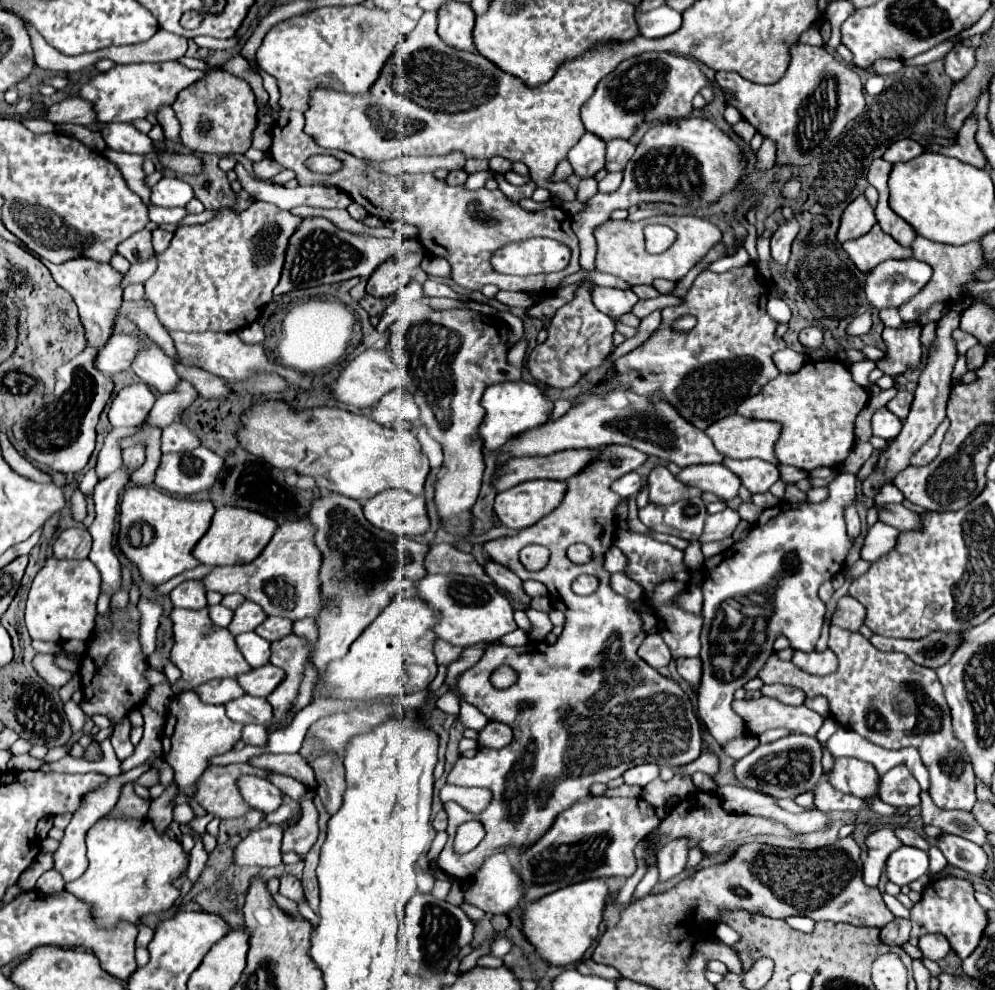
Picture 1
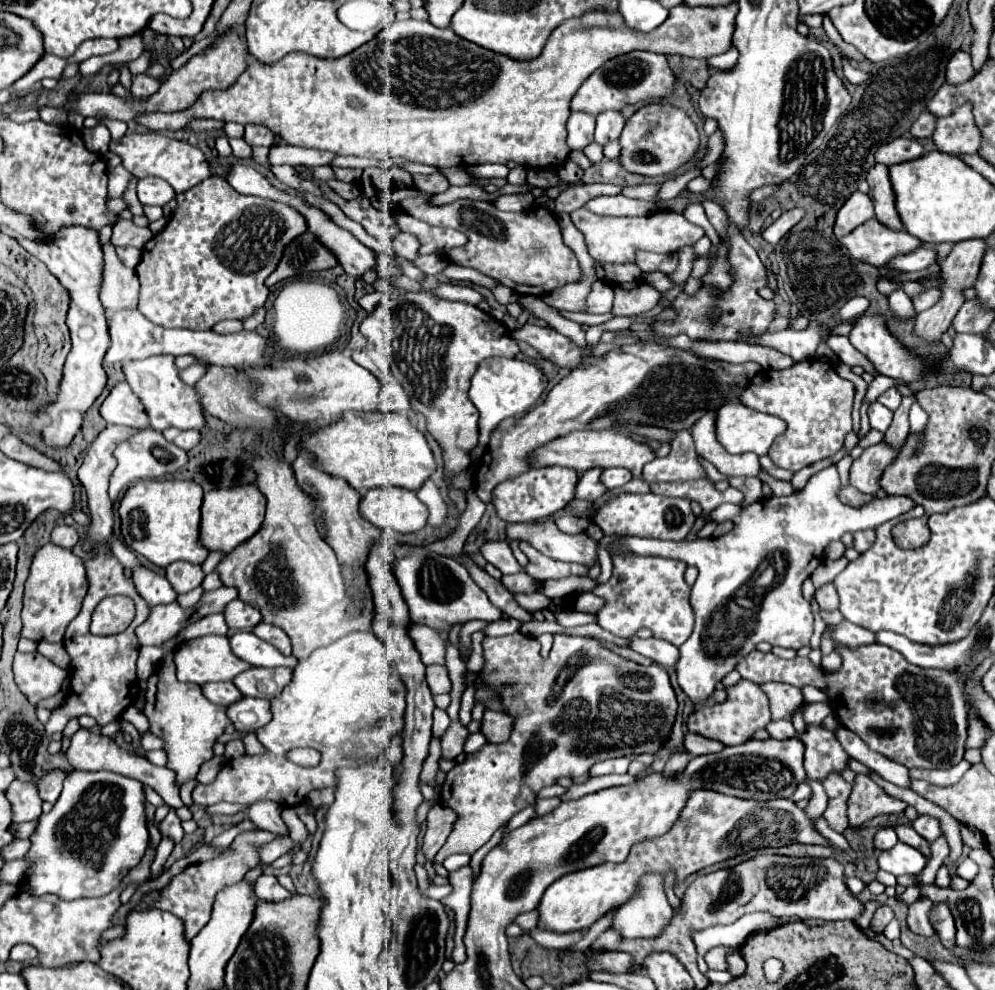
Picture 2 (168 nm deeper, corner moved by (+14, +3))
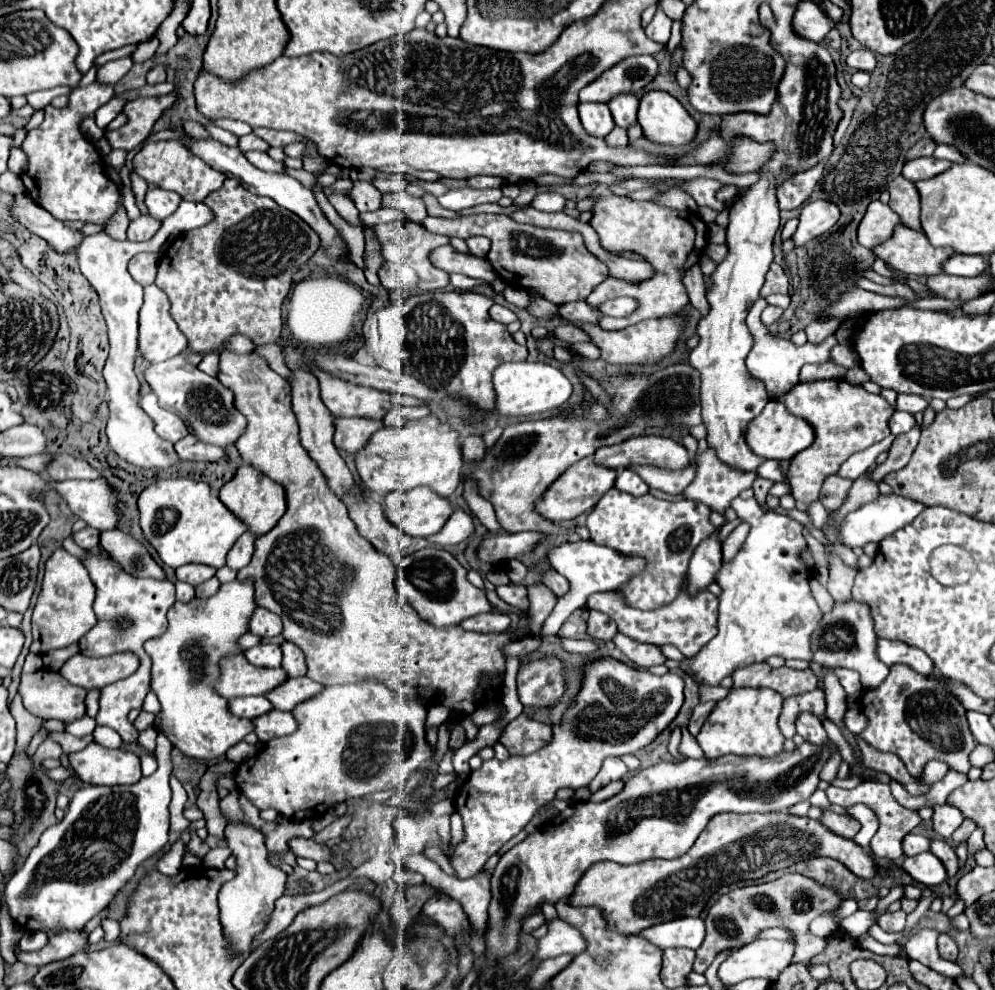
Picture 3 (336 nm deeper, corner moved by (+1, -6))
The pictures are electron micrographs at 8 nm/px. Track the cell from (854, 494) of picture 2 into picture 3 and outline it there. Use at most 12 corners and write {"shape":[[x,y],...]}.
{"shape":[[831,474],[821,488],[825,510],[843,504],[853,480]]}

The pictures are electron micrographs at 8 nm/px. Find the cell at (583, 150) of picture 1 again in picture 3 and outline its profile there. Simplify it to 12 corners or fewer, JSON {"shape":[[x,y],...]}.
{"shape":[[581,102],[579,118],[593,136],[615,126],[607,104]]}

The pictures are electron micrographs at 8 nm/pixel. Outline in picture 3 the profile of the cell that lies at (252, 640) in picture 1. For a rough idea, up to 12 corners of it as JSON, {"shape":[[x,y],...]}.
{"shape":[[259,644],[245,652],[255,666],[279,668],[281,648]]}

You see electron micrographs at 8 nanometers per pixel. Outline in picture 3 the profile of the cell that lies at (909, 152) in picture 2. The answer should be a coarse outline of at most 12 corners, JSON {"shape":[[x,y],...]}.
{"shape":[[915,158],[903,166],[911,182],[929,180],[953,162]]}

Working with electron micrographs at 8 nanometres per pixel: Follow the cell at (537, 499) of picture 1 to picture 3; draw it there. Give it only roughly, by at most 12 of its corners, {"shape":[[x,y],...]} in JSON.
{"shape":[[583,458],[537,504],[553,522],[591,510],[615,470]]}

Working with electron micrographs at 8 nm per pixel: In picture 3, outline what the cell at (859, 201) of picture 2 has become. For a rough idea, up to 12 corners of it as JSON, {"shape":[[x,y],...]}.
{"shape":[[873,200],[859,224],[859,244],[875,248],[901,218]]}

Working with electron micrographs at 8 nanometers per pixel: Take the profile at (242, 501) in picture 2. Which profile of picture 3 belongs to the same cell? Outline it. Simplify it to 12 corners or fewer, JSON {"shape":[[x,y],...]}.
{"shape":[[243,464],[219,492],[255,534],[285,514],[279,482]]}

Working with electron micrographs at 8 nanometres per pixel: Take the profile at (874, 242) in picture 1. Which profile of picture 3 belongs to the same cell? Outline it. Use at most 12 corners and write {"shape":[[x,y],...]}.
{"shape":[[899,224],[891,240],[873,248],[907,276],[943,272],[955,252],[935,248],[923,232]]}

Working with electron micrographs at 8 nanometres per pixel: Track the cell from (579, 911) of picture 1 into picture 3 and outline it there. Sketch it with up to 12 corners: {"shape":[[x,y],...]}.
{"shape":[[715,814],[689,852],[597,862],[571,896],[637,934],[809,856],[873,880],[817,820]]}

